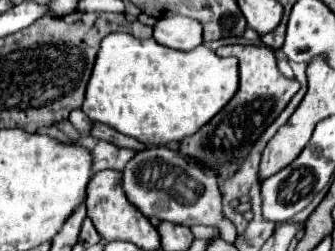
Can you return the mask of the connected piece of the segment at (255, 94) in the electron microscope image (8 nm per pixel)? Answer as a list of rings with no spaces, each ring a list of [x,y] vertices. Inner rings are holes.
[[[223,45],[217,49],[217,55],[233,55],[239,59],[241,89],[229,101],[229,105],[219,115],[215,115],[211,123],[207,123],[189,139],[181,141],[181,153],[193,155],[195,159],[201,159],[201,163],[205,163],[207,167],[213,167],[217,175],[229,177],[239,169],[261,131],[287,107],[301,85],[297,79],[281,75],[281,71],[277,69],[275,51],[265,45]]]

